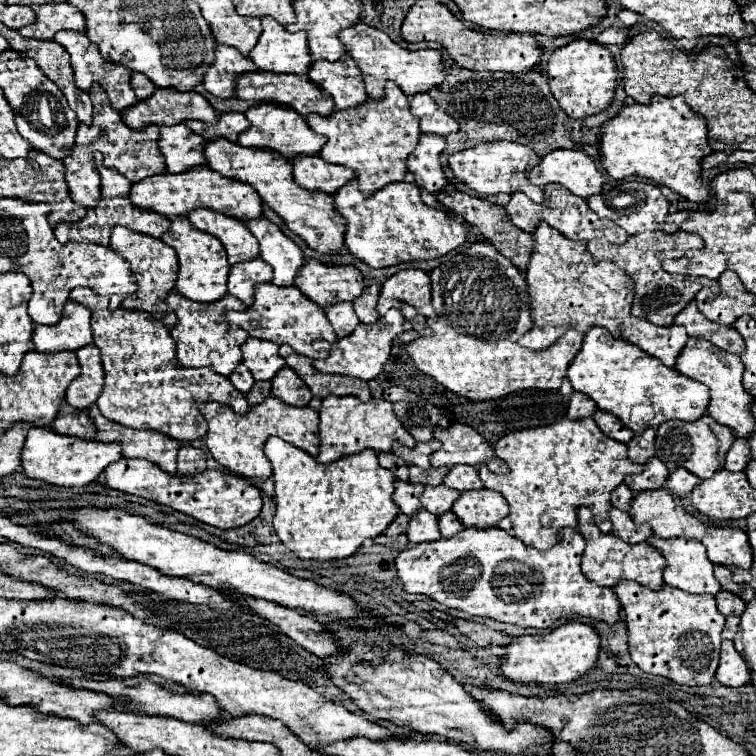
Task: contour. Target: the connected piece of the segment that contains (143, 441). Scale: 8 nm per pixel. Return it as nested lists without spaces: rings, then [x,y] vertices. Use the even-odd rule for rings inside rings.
[[[96,406],[90,408],[90,416],[98,428],[100,442],[120,442],[122,454],[126,458],[148,458],[168,474],[176,474],[176,456],[180,442],[172,440],[156,430],[132,430],[120,424],[114,424],[100,416]]]

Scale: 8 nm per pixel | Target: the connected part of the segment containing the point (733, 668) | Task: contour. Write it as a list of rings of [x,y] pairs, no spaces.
[[[730,640],[722,642],[722,654],[720,654],[720,666],[716,672],[716,680],[730,688],[740,688],[750,682],[750,672],[742,656],[738,656],[734,644]]]

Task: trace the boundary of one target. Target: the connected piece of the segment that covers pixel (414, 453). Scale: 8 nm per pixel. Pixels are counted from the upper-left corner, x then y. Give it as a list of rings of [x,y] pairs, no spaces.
[[[430,440],[430,442],[418,442],[414,448],[408,448],[408,446],[402,446],[400,442],[396,442],[392,446],[392,452],[406,460],[408,464],[414,464],[414,466],[420,466],[420,468],[428,468],[430,466],[430,454],[440,450],[440,442],[438,440]]]

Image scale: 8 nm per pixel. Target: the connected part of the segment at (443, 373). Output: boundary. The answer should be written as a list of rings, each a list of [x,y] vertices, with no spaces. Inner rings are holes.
[[[488,242],[470,244],[466,248],[448,254],[442,260],[444,262],[430,272],[430,278],[432,278],[434,308],[438,316],[444,320],[446,330],[444,334],[422,336],[416,342],[406,346],[418,370],[438,380],[450,392],[458,396],[466,396],[470,400],[496,400],[506,394],[518,390],[530,390],[530,388],[560,390],[568,366],[572,364],[576,352],[582,348],[584,334],[576,330],[568,330],[566,336],[558,340],[558,344],[552,344],[552,348],[540,352],[522,348],[518,344],[518,338],[530,328],[530,298],[528,298],[526,280],[520,274],[520,270],[508,258],[500,256],[496,248]]]

